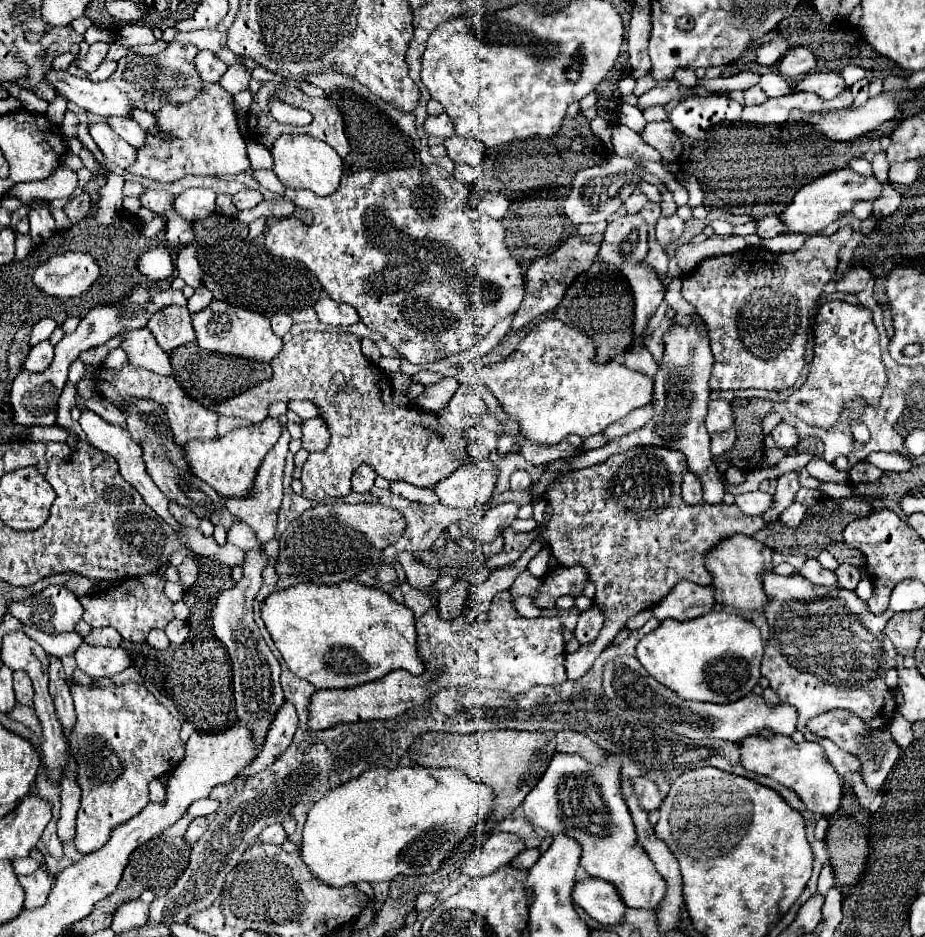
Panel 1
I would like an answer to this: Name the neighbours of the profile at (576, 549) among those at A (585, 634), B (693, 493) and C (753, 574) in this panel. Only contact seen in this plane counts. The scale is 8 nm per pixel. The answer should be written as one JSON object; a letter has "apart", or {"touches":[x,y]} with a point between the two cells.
{"A":{"touches":[603,623]},"B":{"touches":[681,494]},"C":{"touches":[717,545]}}

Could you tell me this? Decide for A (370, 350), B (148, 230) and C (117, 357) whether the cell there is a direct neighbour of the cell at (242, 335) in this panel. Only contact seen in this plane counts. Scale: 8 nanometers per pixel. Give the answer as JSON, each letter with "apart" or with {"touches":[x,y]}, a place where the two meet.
{"A":"apart","B":"apart","C":"apart"}

